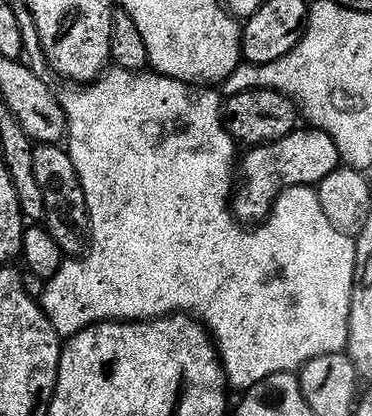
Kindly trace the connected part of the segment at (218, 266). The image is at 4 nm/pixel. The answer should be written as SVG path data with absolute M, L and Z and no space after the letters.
M118 73L114 83L101 83L87 86L85 89L74 89L78 91L61 92L60 95L60 102L66 114L65 142L70 143L70 163L74 167L76 183L82 186L80 197L86 203L88 247L91 247L91 251L82 271L63 269L45 284L46 292L40 295L40 306L50 328L57 335L64 336L66 333L80 333L91 325L111 321L153 321L163 317L174 317L179 313L193 317L201 321L212 336L222 364L225 382L231 383L239 393L249 391L260 381L279 375L281 371L293 372L309 359L343 354L349 345L356 243L353 238L346 238L343 233L338 233L329 223L318 199L317 190L309 187L286 188L273 200L274 216L263 227L258 227L255 231L241 231L242 227L236 222L228 206L230 190L234 187L234 158L237 157L239 148L224 122L223 96L217 91L218 96L214 89L191 90L181 79L159 77L154 73Z

